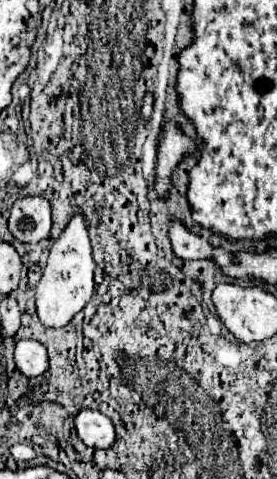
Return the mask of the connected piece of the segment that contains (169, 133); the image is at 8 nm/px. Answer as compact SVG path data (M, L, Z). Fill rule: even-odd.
M167 122L163 126L163 136L159 142L159 162L157 162L157 182L155 190L157 194L165 194L171 184L171 172L173 168L183 160L187 152L193 152L195 144L179 130L175 122Z

